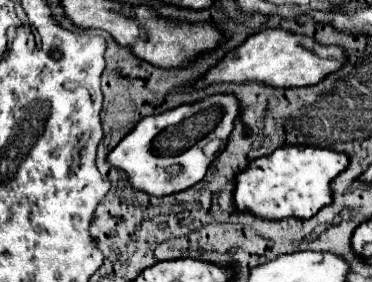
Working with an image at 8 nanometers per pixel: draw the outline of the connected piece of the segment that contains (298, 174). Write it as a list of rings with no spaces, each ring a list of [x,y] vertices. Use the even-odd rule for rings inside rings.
[[[282,146],[274,150],[270,156],[256,158],[244,172],[234,178],[234,206],[240,212],[250,212],[262,220],[284,220],[284,218],[310,218],[322,206],[332,202],[330,182],[348,166],[348,156],[338,154],[326,148],[312,148],[312,146]]]

